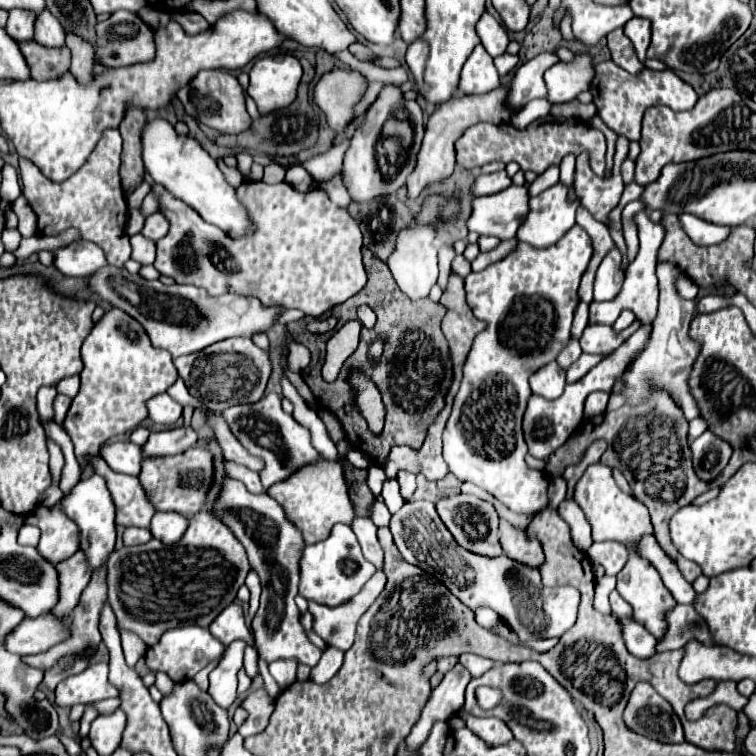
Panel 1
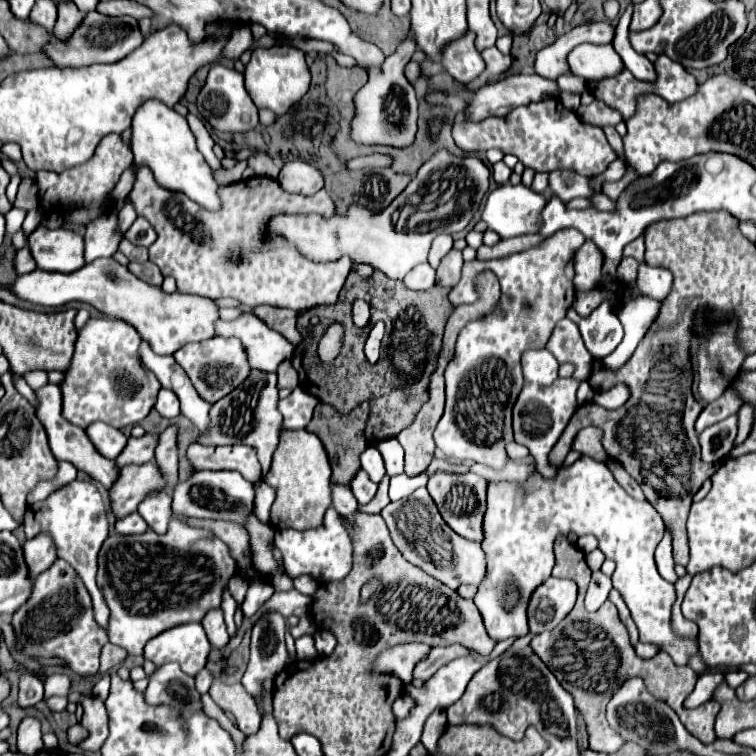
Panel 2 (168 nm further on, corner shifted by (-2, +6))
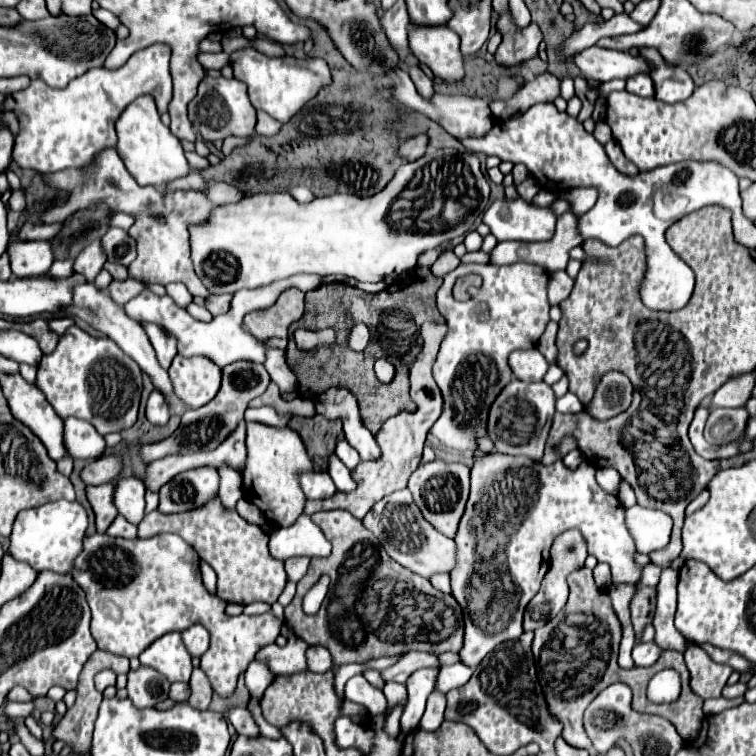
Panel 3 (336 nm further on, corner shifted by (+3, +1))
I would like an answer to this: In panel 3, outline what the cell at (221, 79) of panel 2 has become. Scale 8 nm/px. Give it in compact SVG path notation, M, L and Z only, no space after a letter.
M205 77L199 83L197 97L189 103L189 119L195 131L205 141L219 141L229 135L235 137L249 137L255 131L255 107L249 101L247 85L237 79L223 79L223 77Z

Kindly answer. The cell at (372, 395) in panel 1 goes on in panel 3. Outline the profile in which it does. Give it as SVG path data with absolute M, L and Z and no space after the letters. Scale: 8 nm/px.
M293 417L289 427L299 433L303 445L313 461L315 471L327 471L327 455L335 451L335 441L345 439L342 422L339 419L327 420L325 417Z

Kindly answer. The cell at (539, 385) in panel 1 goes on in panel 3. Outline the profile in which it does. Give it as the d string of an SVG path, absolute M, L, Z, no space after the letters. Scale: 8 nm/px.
M533 347L533 349L517 349L509 355L509 365L513 375L521 381L541 381L549 369L547 359Z

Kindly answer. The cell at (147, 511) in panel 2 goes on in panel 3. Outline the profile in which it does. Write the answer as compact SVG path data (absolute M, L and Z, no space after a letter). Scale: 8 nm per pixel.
M125 477L115 481L113 491L113 505L117 507L119 515L123 515L127 521L139 525L143 519L145 509L145 487L143 481L137 477Z

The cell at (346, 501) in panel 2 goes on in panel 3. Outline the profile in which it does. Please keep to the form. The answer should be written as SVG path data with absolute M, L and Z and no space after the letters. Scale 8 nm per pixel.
M307 471L307 473L299 473L299 485L305 493L307 499L323 499L323 497L331 497L331 493L335 493L335 485L329 477L329 473L323 471Z

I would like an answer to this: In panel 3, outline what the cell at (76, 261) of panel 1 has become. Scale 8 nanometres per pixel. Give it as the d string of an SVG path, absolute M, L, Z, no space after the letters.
M11 241L7 255L15 277L43 275L53 263L53 249L47 241Z

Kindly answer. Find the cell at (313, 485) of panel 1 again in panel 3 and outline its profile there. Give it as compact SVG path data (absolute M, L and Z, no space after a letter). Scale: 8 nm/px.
M247 423L247 459L243 467L243 493L253 501L269 521L289 527L303 513L305 497L297 473L311 471L311 459L303 449L303 441L289 427L271 427L263 423Z

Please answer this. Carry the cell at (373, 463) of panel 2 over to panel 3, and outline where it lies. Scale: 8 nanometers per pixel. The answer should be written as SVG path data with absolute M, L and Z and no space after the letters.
M339 439L335 445L335 455L349 467L355 469L355 465L359 463L359 453L355 453L355 449L351 449L351 445L345 439Z

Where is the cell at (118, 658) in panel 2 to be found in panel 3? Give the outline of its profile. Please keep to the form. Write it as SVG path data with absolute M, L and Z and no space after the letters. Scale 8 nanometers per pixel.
M97 649L87 659L87 663L85 663L85 667L83 667L83 671L79 675L79 681L77 681L77 687L75 687L75 691L77 691L75 705L71 709L67 709L67 713L63 715L63 719L51 731L51 735L53 735L55 741L71 745L73 753L77 753L77 755L87 755L91 751L91 733L93 733L93 725L95 725L95 719L97 719L97 711L99 711L99 705L101 705L101 699L103 699L103 695L93 685L93 677L95 677L95 673L99 673L105 667L111 667L111 669L129 669L129 659L123 657L123 655L115 655L115 653L109 653L109 651Z

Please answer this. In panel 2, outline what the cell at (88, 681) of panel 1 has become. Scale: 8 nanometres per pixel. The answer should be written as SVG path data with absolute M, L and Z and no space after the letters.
M106 674L104 678L100 678L100 680L96 682L92 694L94 694L96 698L100 698L100 700L106 700L106 698L108 698L108 692L110 692L110 676Z

